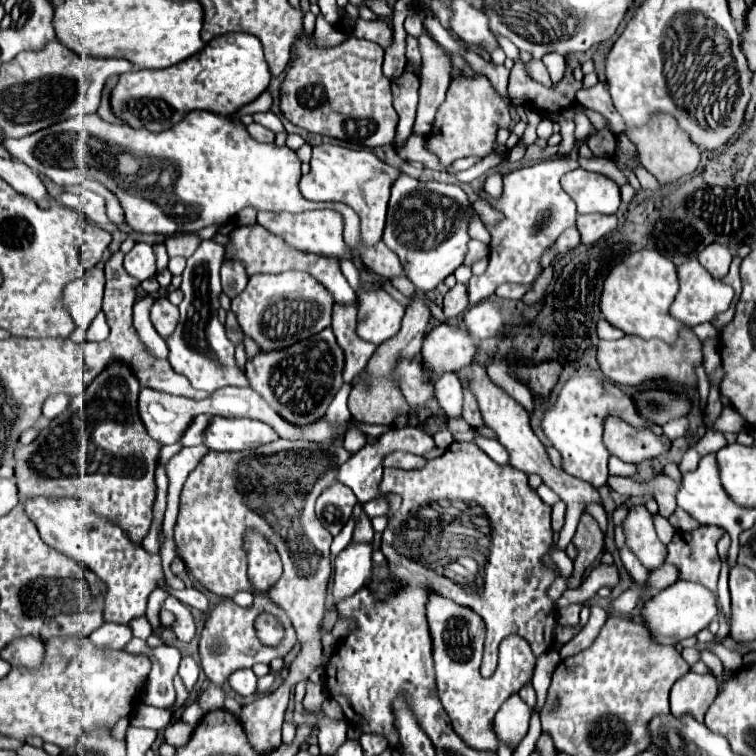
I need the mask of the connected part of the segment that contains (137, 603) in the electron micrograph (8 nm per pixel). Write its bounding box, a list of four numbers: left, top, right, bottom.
[25,497,163,623]

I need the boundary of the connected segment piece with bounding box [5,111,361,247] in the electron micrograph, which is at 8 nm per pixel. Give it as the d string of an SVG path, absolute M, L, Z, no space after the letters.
M193 111L191 115L187 115L179 125L173 125L171 129L167 131L161 131L161 133L149 133L147 129L131 129L129 125L111 125L107 121L103 121L101 117L97 115L87 115L87 117L73 117L69 121L61 121L61 123L55 123L47 129L41 129L33 135L27 135L23 139L11 139L11 141L5 141L5 149L9 151L9 155L17 161L23 161L25 165L29 165L35 173L41 173L45 177L49 177L51 181L55 181L57 185L81 185L85 179L95 179L99 183L103 183L113 195L117 195L123 211L125 211L125 219L127 223L139 231L139 233L159 233L159 235L167 235L167 233L175 233L179 229L183 231L199 231L203 227L209 227L209 225L225 225L229 221L233 221L237 217L237 213L245 207L255 207L257 211L273 211L273 213L281 213L281 211L287 211L287 213L303 213L303 211L313 211L313 209L333 209L337 213L343 215L343 223L345 223L345 229L343 229L343 237L345 237L345 243L347 245L361 245L357 241L359 237L359 215L349 209L349 205L345 203L313 203L313 201L307 201L303 199L303 195L299 193L299 177L301 177L301 161L297 157L295 151L291 151L289 147L277 147L275 143L259 143L255 141L253 137L249 137L245 125L235 125L229 117L221 117L221 115L215 115L215 113L209 113L209 111Z

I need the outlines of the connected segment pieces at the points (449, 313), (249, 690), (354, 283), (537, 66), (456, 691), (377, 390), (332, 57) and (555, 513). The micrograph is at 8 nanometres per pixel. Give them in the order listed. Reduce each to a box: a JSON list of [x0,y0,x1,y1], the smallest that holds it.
[[443,285,467,319],[229,669,257,697],[329,257,361,289],[526,59,553,88],[427,593,535,749],[349,291,431,425],[281,33,397,147],[551,501,566,532]]

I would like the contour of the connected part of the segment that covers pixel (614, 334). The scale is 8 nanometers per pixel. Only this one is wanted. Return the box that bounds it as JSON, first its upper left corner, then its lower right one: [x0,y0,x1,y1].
[597,319,625,339]

